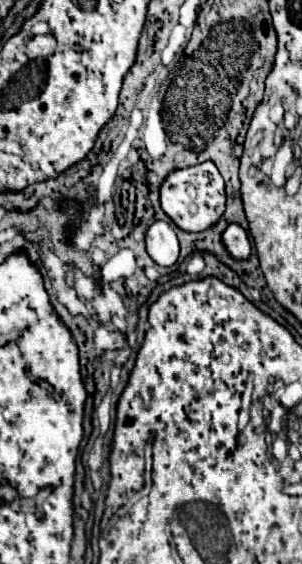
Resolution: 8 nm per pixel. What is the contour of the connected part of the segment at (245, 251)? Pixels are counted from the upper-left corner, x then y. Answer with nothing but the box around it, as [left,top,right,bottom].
[223,224,251,260]

